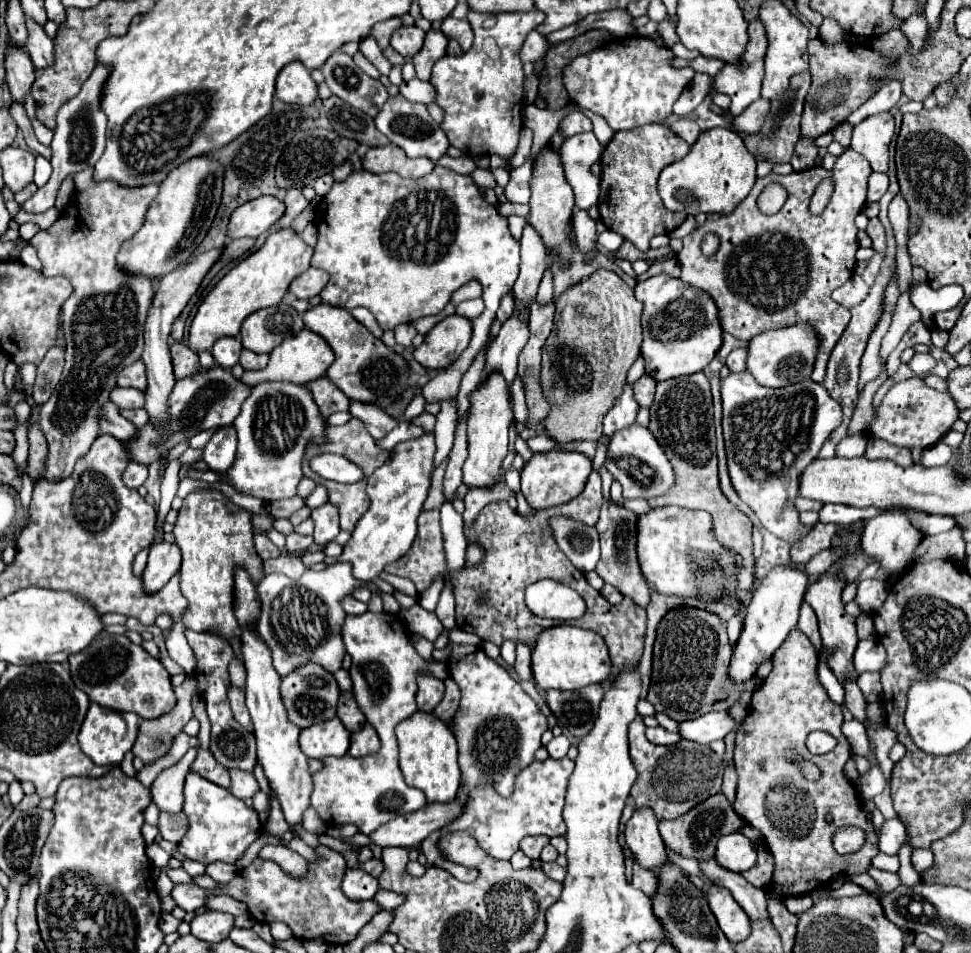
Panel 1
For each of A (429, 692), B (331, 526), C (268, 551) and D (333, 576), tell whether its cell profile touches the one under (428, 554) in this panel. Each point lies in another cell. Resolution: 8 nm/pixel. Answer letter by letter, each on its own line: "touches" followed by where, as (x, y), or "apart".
A: apart
B: apart
C: apart
D: apart

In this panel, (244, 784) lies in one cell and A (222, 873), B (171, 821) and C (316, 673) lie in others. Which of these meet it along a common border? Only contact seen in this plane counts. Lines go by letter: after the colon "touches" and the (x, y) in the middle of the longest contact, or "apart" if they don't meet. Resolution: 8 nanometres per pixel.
A: apart
B: apart
C: apart

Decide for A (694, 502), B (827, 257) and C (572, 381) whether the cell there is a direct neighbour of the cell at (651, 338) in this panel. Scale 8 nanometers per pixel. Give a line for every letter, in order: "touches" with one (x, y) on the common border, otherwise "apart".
A: touches (679, 376)
B: touches (710, 296)
C: touches (640, 319)

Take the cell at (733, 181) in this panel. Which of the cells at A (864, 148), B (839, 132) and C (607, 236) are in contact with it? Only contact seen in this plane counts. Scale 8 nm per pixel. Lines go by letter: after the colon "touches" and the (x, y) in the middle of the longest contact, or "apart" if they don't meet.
A: apart
B: apart
C: apart

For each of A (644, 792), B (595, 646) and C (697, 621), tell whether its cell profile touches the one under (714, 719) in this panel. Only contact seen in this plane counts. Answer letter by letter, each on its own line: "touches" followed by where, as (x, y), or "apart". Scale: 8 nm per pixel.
A: touches (694, 742)
B: apart
C: touches (703, 714)

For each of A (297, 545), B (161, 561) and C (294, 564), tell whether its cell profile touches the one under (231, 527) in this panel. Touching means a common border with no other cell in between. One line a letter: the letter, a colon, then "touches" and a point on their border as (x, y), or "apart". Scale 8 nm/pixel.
A: apart
B: touches (181, 555)
C: touches (261, 567)

